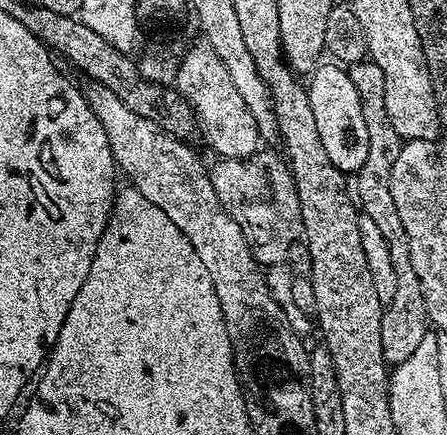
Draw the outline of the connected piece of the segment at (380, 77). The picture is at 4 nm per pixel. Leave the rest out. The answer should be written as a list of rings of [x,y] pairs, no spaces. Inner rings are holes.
[[[367,59],[349,66],[348,72],[352,87],[356,87],[356,95],[360,95],[364,127],[368,127],[368,159],[364,159],[364,167],[360,167],[353,178],[352,189],[356,194],[356,204],[361,216],[374,220],[377,229],[384,235],[388,252],[392,255],[392,268],[396,270],[396,291],[384,306],[380,319],[380,351],[387,366],[395,367],[411,354],[415,354],[416,347],[423,341],[428,330],[424,290],[420,288],[420,278],[412,267],[408,234],[404,232],[404,223],[400,223],[400,214],[396,212],[396,202],[392,199],[390,186],[392,167],[400,155],[404,139],[396,135],[396,127],[392,127],[392,122],[388,120],[388,107],[384,107],[384,71],[380,71],[374,61]]]

